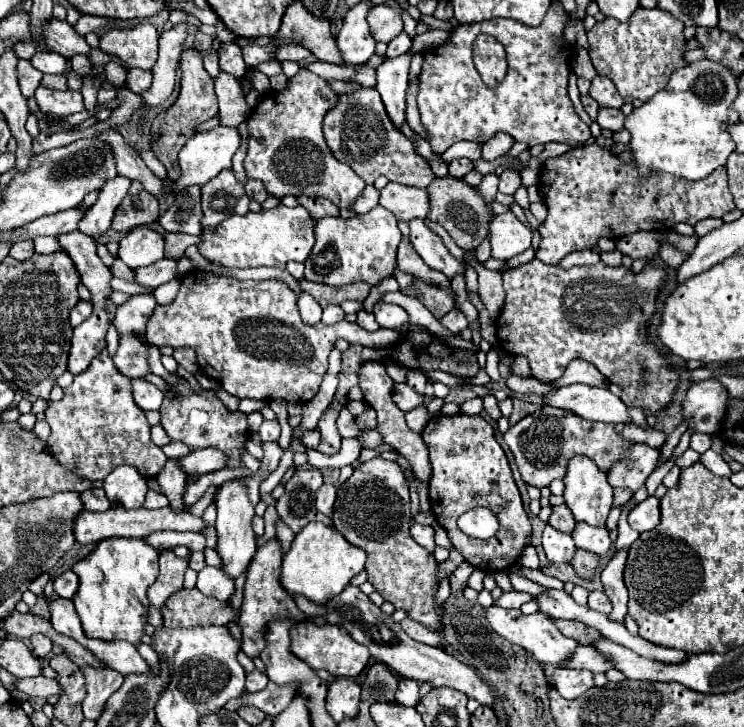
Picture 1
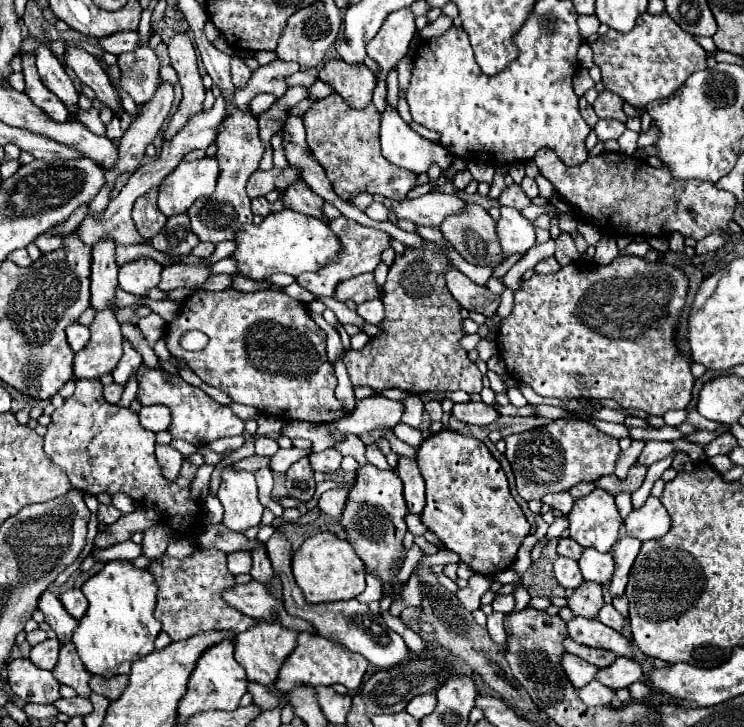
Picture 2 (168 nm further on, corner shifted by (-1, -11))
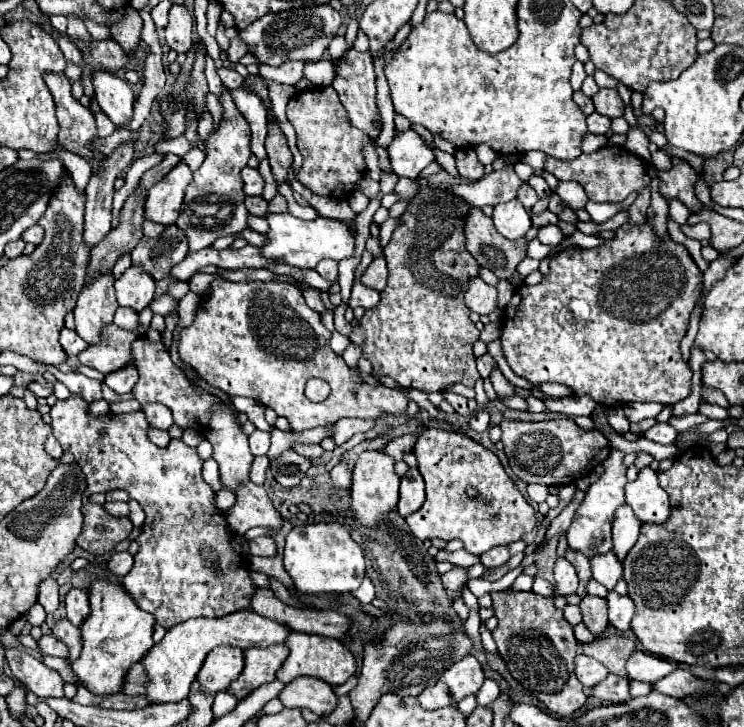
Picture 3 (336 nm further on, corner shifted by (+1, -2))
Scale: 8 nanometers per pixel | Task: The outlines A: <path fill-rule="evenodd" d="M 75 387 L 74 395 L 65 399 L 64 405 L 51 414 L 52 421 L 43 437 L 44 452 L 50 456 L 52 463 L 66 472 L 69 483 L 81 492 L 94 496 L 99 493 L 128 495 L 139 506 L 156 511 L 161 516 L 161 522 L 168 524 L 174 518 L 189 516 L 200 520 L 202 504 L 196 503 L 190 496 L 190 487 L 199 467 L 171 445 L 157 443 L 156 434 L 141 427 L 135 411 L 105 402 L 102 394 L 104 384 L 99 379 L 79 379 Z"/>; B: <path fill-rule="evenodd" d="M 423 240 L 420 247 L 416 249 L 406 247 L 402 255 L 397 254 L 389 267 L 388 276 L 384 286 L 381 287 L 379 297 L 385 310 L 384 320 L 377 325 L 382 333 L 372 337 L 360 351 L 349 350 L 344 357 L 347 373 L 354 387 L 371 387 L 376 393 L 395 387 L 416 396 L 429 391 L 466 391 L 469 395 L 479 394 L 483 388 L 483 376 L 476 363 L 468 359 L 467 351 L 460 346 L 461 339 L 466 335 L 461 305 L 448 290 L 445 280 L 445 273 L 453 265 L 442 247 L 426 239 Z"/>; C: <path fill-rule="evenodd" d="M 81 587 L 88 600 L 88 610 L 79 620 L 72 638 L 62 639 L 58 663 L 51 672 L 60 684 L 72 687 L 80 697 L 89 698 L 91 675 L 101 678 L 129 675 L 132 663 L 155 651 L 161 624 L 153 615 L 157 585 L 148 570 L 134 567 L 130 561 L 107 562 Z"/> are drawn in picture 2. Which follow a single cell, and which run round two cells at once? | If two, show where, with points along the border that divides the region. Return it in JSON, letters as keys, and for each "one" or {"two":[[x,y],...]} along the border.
{"A":{"two":[[157,443],[154,446],[155,459],[169,479],[175,477],[185,458]]},"B":"one","C":{"two":[[69,639],[73,642],[79,659],[91,674]]}}

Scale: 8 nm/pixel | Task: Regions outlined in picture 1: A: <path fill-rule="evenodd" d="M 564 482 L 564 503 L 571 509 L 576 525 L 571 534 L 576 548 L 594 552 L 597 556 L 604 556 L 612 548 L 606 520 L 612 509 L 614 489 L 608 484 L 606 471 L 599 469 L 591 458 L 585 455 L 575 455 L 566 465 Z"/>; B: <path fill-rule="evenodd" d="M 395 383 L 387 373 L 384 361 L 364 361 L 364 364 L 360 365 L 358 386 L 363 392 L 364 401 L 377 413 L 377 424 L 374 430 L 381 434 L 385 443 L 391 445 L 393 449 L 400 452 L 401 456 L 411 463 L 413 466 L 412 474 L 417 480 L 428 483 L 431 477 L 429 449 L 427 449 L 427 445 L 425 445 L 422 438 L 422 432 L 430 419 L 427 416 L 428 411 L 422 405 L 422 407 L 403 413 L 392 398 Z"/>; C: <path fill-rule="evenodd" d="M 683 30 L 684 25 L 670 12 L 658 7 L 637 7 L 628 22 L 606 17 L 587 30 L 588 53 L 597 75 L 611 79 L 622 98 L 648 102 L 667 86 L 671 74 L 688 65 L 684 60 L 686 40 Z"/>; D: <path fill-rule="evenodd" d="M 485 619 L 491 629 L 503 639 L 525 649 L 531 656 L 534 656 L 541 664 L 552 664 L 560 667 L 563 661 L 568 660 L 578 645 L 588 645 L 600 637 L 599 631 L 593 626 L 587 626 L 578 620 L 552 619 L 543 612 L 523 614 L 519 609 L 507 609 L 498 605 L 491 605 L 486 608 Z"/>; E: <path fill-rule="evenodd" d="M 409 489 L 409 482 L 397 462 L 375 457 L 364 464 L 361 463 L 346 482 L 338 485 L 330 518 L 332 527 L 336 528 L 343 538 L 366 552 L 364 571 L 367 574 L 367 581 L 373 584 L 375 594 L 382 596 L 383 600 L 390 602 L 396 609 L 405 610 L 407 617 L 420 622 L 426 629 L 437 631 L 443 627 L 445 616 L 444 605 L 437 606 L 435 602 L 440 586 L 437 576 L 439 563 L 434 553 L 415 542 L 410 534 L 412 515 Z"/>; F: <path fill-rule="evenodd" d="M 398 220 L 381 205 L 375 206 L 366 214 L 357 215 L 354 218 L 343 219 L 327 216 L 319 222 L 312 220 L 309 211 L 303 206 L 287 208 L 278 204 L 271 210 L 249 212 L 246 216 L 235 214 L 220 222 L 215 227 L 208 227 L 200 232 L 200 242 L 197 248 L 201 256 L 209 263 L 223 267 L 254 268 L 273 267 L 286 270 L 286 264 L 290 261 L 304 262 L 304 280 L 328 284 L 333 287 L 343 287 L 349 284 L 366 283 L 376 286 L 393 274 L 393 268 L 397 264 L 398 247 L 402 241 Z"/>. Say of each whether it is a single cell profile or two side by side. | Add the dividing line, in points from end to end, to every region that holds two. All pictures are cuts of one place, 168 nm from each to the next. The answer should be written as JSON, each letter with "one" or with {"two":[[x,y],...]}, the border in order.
{"A":{"two":[[576,522],[585,521],[592,525],[605,527]]},"B":{"two":[[405,413],[406,423],[413,430],[421,433]]},"C":"one","D":{"two":[[553,619],[554,625],[562,633],[572,637],[578,644]]},"E":"one","F":{"two":[[316,222],[313,230],[314,243],[304,263]]}}

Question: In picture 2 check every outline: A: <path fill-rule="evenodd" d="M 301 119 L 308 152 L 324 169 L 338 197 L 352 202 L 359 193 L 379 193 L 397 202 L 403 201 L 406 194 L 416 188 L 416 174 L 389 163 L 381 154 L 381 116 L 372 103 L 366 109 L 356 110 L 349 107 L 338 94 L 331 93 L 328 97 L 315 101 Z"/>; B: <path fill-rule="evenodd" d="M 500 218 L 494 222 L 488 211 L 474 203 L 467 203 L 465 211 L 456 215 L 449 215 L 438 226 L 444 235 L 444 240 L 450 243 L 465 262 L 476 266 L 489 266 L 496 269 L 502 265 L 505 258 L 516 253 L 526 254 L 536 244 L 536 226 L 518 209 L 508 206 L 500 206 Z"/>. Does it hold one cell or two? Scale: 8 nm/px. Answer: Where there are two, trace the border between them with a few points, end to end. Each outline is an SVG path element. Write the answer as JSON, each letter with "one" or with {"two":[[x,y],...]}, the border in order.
{"A":"one","B":{"two":[[495,222],[500,249],[505,257]]}}

